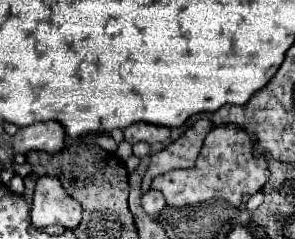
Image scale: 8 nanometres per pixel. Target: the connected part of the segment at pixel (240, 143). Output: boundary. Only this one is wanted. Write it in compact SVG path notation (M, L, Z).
M216 126L202 144L202 154L198 154L196 166L186 170L170 170L152 180L152 188L160 190L168 206L184 208L194 206L212 198L224 198L232 206L240 206L242 194L254 194L268 182L268 166L264 156L256 158L252 152L256 148L254 134L242 130L242 126Z

